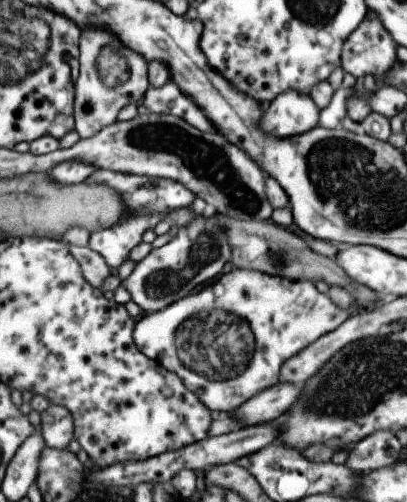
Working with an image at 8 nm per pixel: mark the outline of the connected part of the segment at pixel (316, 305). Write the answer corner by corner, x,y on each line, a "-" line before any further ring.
233,268
202,287
199,293
186,295
159,311
140,314
133,327
132,340
145,357
177,373
181,383
211,411
229,414
253,395
275,385
284,361
349,317
309,280
293,281
253,269

